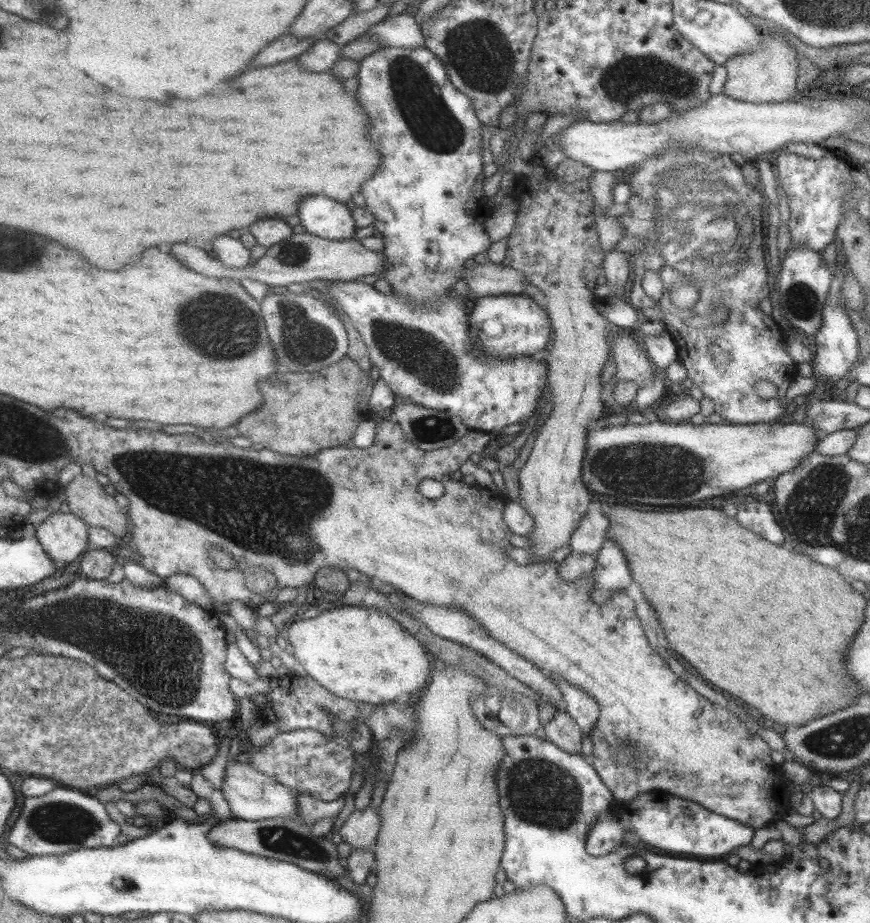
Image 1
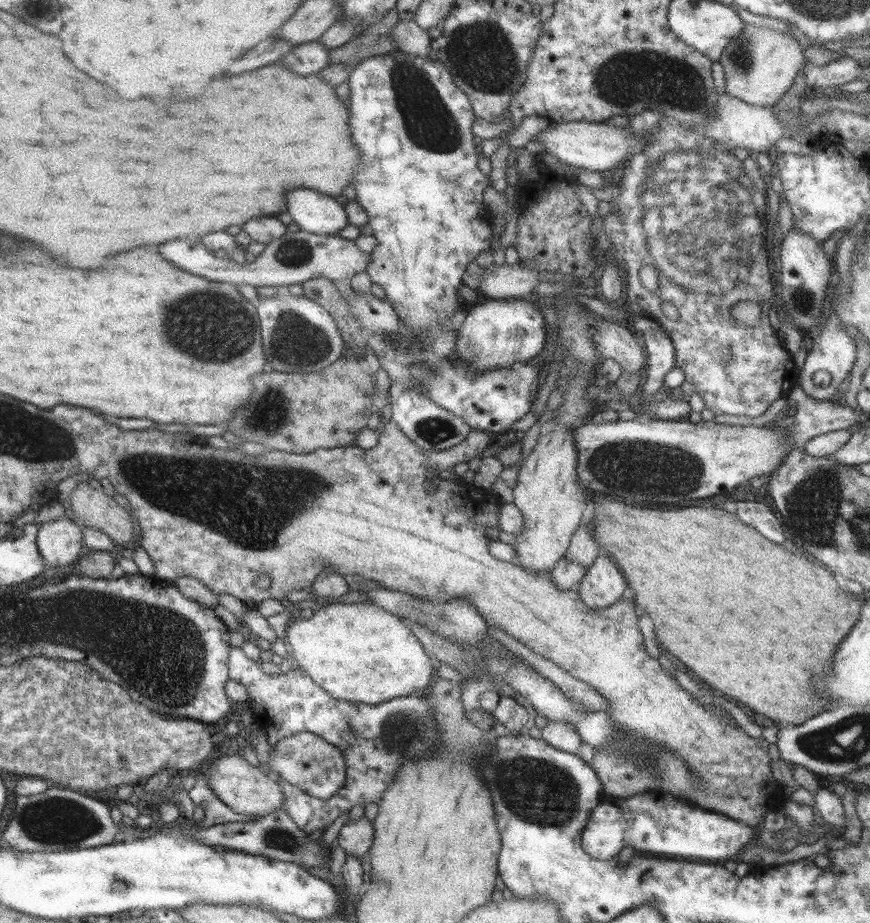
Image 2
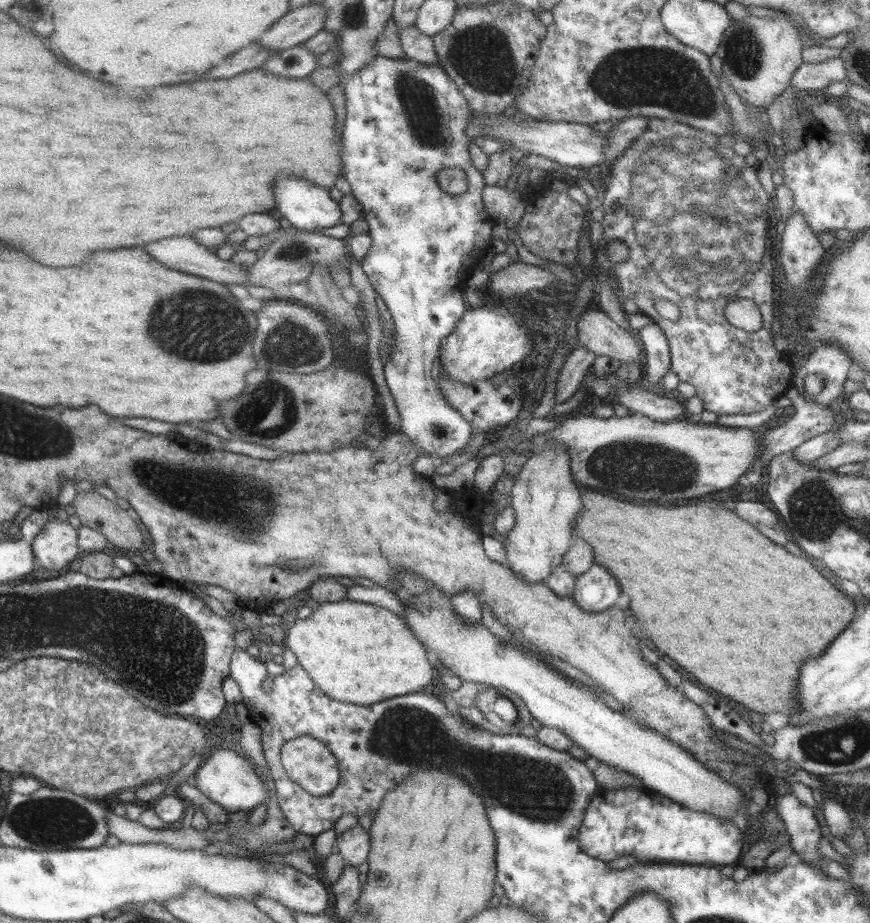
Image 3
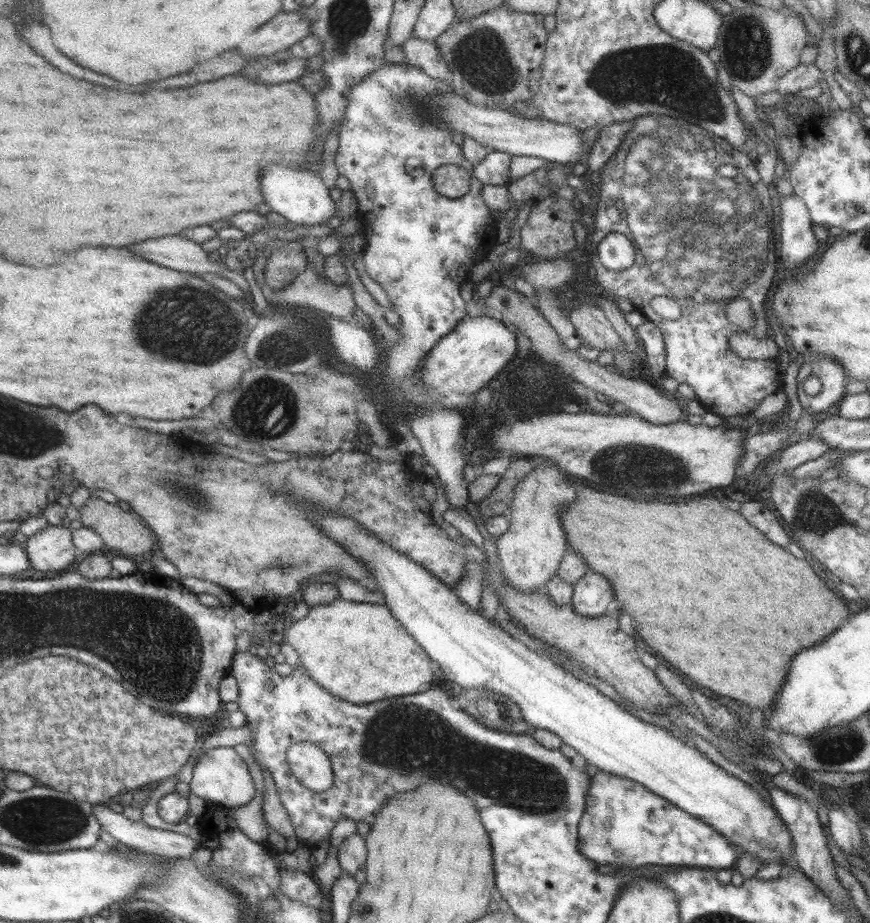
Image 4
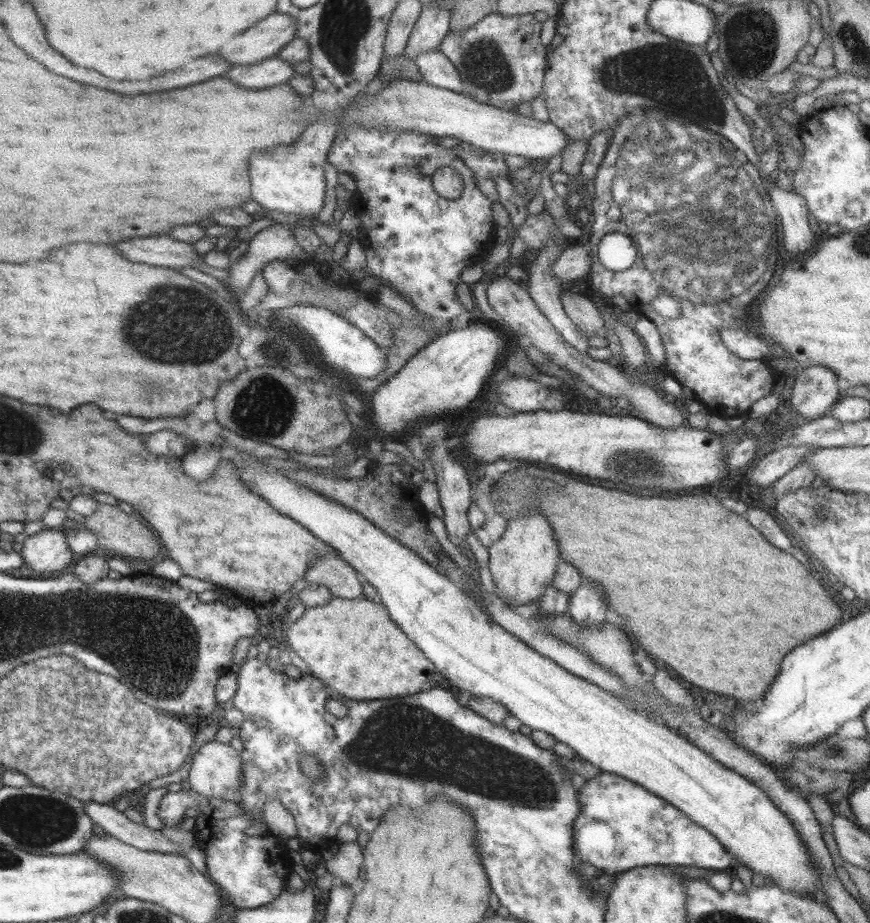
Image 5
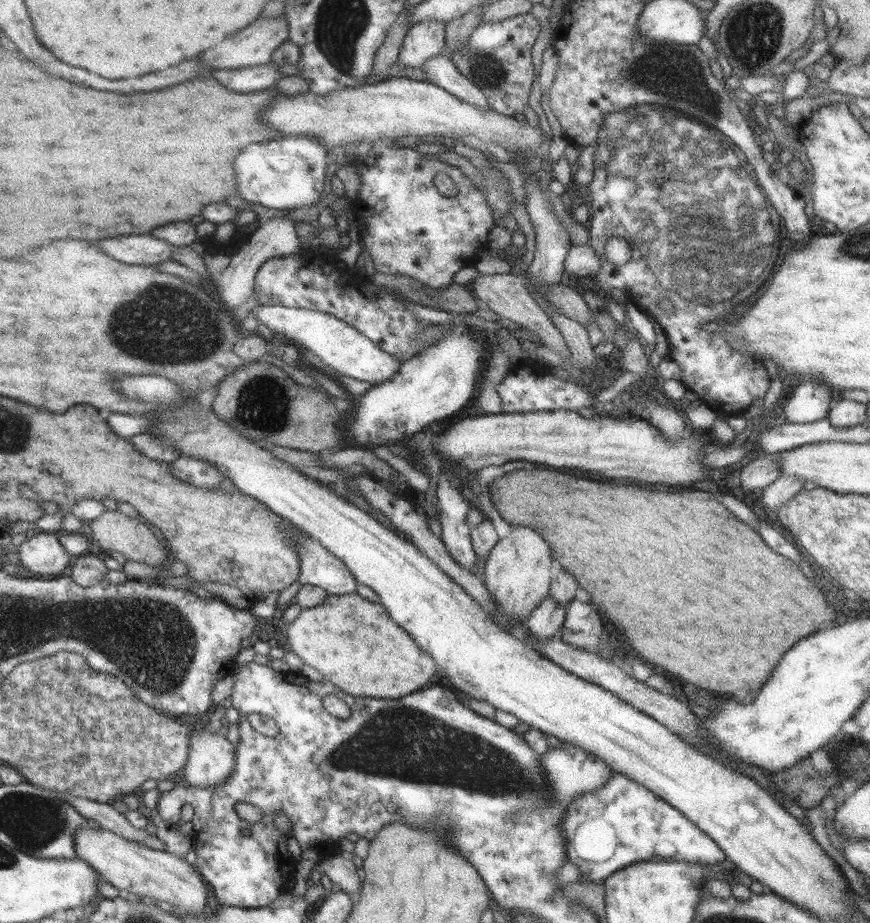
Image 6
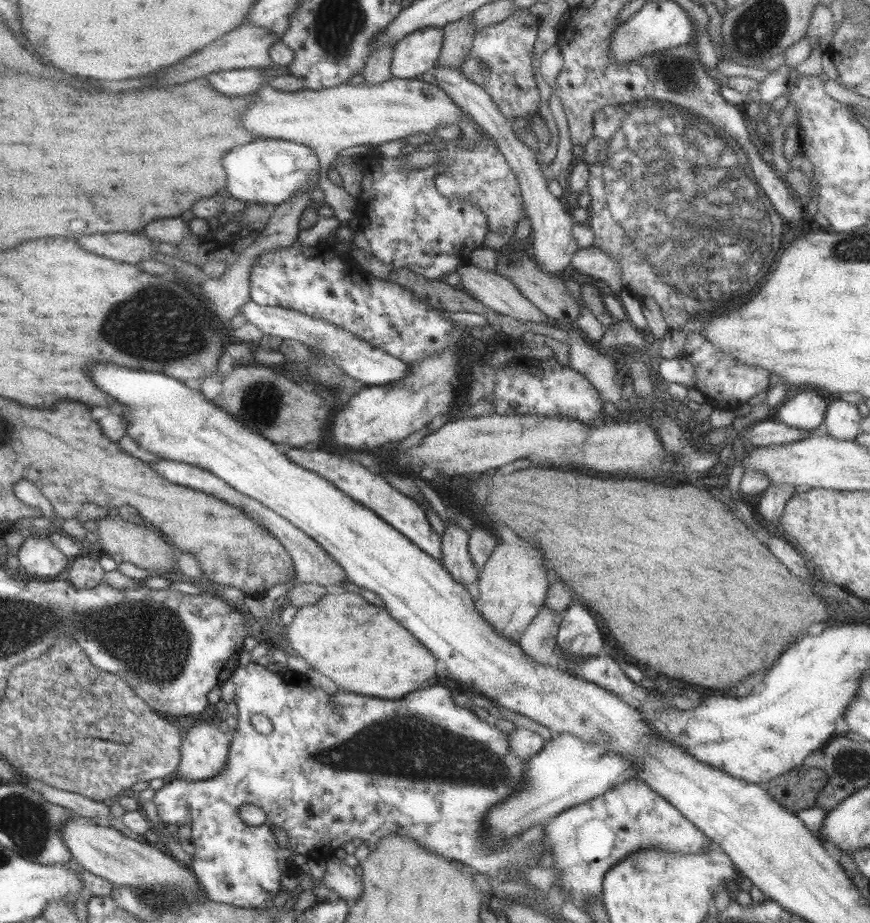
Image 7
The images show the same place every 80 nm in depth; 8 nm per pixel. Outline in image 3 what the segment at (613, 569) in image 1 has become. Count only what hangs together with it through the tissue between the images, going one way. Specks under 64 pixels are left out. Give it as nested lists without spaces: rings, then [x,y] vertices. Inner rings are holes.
[[[597,564],[583,574],[575,576],[572,599],[583,612],[601,612],[608,609],[617,598],[617,582]]]

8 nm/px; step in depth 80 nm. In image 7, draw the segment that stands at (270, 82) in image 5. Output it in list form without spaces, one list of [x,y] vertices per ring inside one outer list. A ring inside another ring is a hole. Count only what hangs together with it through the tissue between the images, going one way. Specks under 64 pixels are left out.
[[[256,68],[219,70],[208,74],[206,79],[213,90],[229,97],[249,95],[266,83]]]

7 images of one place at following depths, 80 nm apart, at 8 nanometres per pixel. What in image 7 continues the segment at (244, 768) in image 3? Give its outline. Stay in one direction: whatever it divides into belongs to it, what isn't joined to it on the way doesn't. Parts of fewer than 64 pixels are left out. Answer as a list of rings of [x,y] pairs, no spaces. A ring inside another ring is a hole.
[[[215,722],[183,725],[175,775],[189,780],[211,778],[225,764],[231,735]]]

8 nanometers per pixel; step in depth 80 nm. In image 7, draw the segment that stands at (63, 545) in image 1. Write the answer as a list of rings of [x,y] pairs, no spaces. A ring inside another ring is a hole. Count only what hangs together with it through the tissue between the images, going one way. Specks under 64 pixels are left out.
[[[34,532],[23,539],[20,547],[13,551],[17,554],[20,572],[35,578],[56,578],[63,568],[67,568],[67,556],[59,552],[44,533]]]

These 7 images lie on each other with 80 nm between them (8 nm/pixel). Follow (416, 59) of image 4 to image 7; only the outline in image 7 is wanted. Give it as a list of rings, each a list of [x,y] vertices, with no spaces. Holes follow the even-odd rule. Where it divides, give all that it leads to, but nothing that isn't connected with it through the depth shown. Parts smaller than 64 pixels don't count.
[[[435,64],[431,74],[443,92],[463,112],[470,115],[475,127],[490,137],[496,144],[498,152],[505,157],[511,172],[516,176],[524,204],[524,214],[530,220],[533,235],[532,257],[541,270],[556,277],[561,275],[562,270],[569,266],[572,257],[578,251],[577,241],[571,234],[575,221],[570,213],[570,206],[562,206],[560,200],[549,192],[546,178],[542,173],[543,165],[539,164],[535,154],[517,138],[510,127],[510,121],[499,112],[489,94],[465,78],[457,68],[447,68]]]

